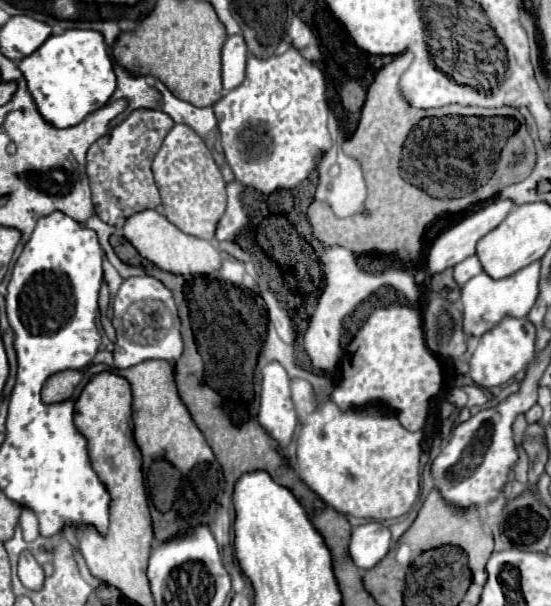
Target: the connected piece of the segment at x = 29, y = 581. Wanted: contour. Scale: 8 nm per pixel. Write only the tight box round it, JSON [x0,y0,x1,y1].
[19,550,45,590]

